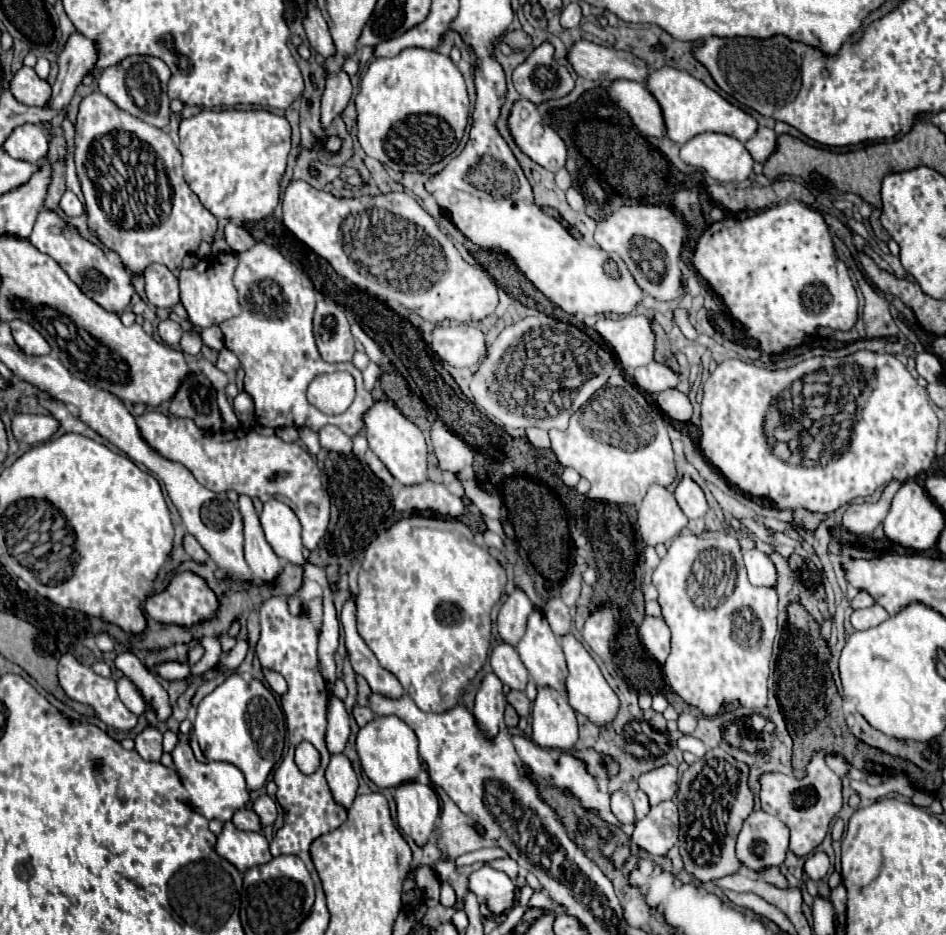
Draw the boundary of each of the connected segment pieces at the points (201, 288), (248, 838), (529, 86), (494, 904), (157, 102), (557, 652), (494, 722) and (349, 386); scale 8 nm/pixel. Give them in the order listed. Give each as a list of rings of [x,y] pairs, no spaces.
[[[221,252],[217,256],[207,256],[199,260],[191,268],[183,268],[179,272],[179,288],[181,288],[181,304],[187,310],[189,320],[197,328],[207,328],[213,324],[221,324],[227,318],[233,318],[239,314],[239,304],[237,304],[237,294],[233,286],[233,272],[237,266],[237,254],[233,252]]]
[[[225,822],[223,832],[219,834],[217,854],[229,860],[239,872],[247,872],[249,868],[271,860],[269,842],[259,832],[237,830],[233,822]]]
[[[543,42],[513,70],[515,90],[523,100],[533,102],[535,106],[563,98],[575,88],[575,78],[567,68],[557,64],[553,52],[555,48],[549,42]]]
[[[483,866],[481,870],[471,872],[467,880],[467,890],[473,892],[479,900],[487,902],[493,914],[501,914],[509,910],[515,900],[513,880],[507,874],[497,872],[489,866]]]
[[[127,56],[115,66],[103,68],[99,74],[99,90],[111,98],[121,110],[129,112],[135,118],[145,120],[157,128],[167,126],[169,122],[169,98],[167,98],[167,80],[171,72],[167,64],[155,56]]]
[[[533,608],[529,614],[517,652],[535,684],[565,692],[563,682],[567,678],[567,666],[563,662],[563,650],[539,608]]]
[[[495,672],[483,676],[479,692],[475,696],[473,714],[479,720],[479,726],[493,738],[499,732],[499,722],[503,720],[505,710],[505,696],[503,684]]]
[[[349,372],[319,374],[307,388],[307,400],[325,414],[345,412],[355,398],[355,380]]]

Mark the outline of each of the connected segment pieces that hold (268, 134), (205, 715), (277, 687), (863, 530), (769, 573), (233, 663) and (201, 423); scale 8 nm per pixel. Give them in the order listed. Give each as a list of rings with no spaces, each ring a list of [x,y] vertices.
[[[203,110],[179,126],[185,182],[219,218],[263,220],[281,200],[281,178],[291,152],[291,126],[267,110]]]
[[[231,674],[197,706],[193,734],[209,760],[235,764],[247,780],[249,790],[265,786],[269,772],[279,762],[285,746],[285,716],[273,692],[259,680],[243,680]]]
[[[263,668],[263,672],[265,672],[265,678],[267,678],[269,686],[271,686],[279,696],[283,696],[283,694],[287,692],[287,682],[285,682],[285,678],[283,678],[281,674],[271,672],[271,670],[265,670],[265,668]]]
[[[891,480],[887,485],[879,502],[849,504],[849,508],[843,514],[843,522],[845,522],[847,530],[851,530],[855,534],[871,534],[883,522],[883,518],[887,516],[891,498],[899,490],[901,483],[898,480]]]
[[[749,550],[743,554],[743,558],[745,558],[749,582],[753,586],[769,586],[769,588],[777,586],[777,568],[769,560],[769,556],[765,556],[759,550]]]
[[[237,640],[237,646],[229,654],[221,654],[223,670],[235,670],[235,668],[239,668],[239,664],[247,656],[247,650],[249,650],[249,642],[247,640]]]
[[[189,372],[169,402],[169,412],[179,418],[191,418],[203,430],[219,430],[221,416],[215,402],[215,390],[203,372]]]

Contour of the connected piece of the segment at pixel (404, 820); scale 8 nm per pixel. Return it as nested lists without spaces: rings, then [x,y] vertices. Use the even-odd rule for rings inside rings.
[[[409,780],[399,784],[393,794],[399,828],[423,846],[431,838],[435,820],[439,818],[439,798],[435,790],[419,780]]]

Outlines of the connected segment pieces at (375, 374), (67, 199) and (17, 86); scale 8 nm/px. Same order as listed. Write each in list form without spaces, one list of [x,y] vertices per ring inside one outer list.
[[[369,362],[369,366],[363,370],[363,380],[365,380],[367,390],[373,388],[373,384],[377,382],[377,378],[379,378],[379,366],[373,364],[373,362]]]
[[[65,192],[61,198],[61,208],[65,210],[67,216],[83,216],[85,214],[85,206],[81,204],[81,200],[73,194],[73,192]]]
[[[23,66],[9,82],[9,88],[13,96],[27,104],[27,106],[39,106],[45,108],[51,98],[51,84],[47,80],[41,80],[33,68]]]

